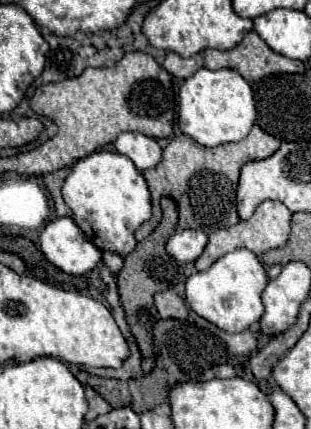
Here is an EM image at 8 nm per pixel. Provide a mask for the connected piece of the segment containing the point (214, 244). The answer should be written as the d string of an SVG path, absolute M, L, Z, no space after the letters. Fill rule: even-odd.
M264 201L258 205L258 209L254 211L254 215L246 221L238 221L236 225L230 225L230 227L224 227L224 229L218 229L216 233L210 233L208 235L208 245L204 247L204 253L196 259L196 269L198 271L204 271L208 269L216 259L220 259L222 255L226 255L228 251L234 251L238 247L244 247L256 255L260 253L266 253L268 249L274 249L274 247L282 247L286 245L288 241L288 233L290 233L290 217L292 213L284 207L284 203L280 201Z

